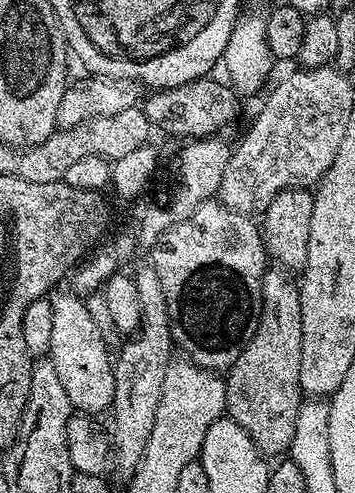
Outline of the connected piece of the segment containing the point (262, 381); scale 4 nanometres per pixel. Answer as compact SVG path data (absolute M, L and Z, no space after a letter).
M283 268L265 269L263 278L260 279L260 287L262 288L262 304L260 305L260 319L258 320L258 328L254 332L254 336L250 340L250 344L246 344L246 348L242 348L242 356L238 356L238 360L234 360L234 364L226 372L226 404L228 405L226 414L242 427L250 436L250 440L254 440L254 444L259 448L261 454L271 456L271 454L283 455L288 449L288 445L294 440L294 424L298 420L298 412L302 401L302 391L300 389L300 381L298 380L298 368L302 368L302 308L300 307L300 287L294 281L293 275Z

